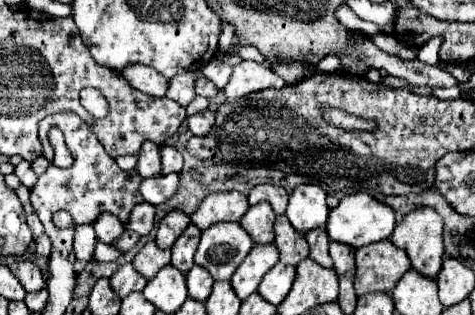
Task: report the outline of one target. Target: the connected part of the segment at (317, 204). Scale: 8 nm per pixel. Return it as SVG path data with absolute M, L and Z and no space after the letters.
M298 185L290 195L286 217L298 233L324 227L328 221L326 191L320 185Z

